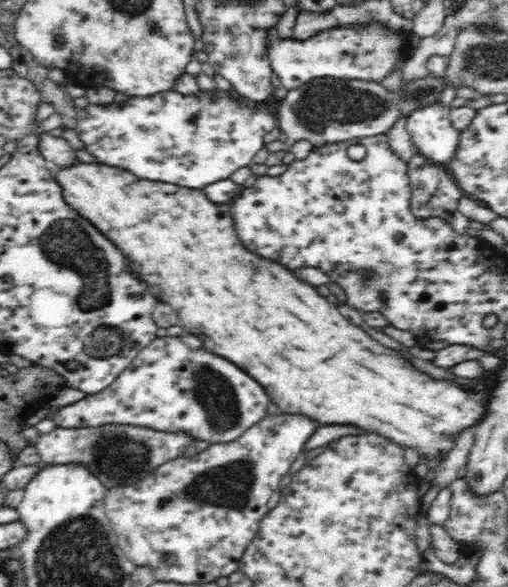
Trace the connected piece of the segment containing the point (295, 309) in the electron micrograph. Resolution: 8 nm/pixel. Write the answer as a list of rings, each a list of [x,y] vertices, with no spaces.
[[[79,163],[79,165],[71,165],[65,169],[53,169],[54,178],[62,187],[62,194],[71,209],[74,209],[79,215],[83,215],[85,219],[89,219],[107,239],[111,239],[121,253],[133,261],[135,265],[135,273],[139,273],[141,281],[147,283],[147,289],[161,301],[169,303],[177,313],[179,313],[179,323],[187,333],[193,333],[197,337],[201,337],[206,350],[223,355],[225,359],[233,361],[239,369],[245,369],[253,379],[257,379],[263,387],[267,387],[267,393],[273,404],[277,404],[282,413],[305,413],[307,417],[313,417],[321,423],[347,423],[347,425],[359,425],[363,431],[371,433],[379,433],[387,439],[395,442],[401,448],[413,448],[417,450],[419,455],[427,457],[439,456],[437,451],[449,451],[453,445],[453,435],[457,431],[461,431],[461,427],[469,427],[479,423],[479,419],[485,415],[485,393],[487,391],[479,391],[475,393],[467,393],[461,387],[449,383],[449,381],[435,381],[429,375],[417,371],[409,361],[405,361],[398,351],[383,347],[381,343],[377,343],[373,337],[369,337],[363,329],[351,323],[348,317],[343,317],[343,313],[339,313],[339,309],[329,303],[325,297],[321,297],[317,293],[317,289],[305,281],[299,281],[291,269],[285,269],[283,265],[263,259],[251,251],[247,251],[243,247],[243,243],[239,241],[235,227],[233,227],[233,219],[231,219],[231,211],[229,205],[221,205],[221,203],[213,203],[205,197],[203,188],[201,189],[185,189],[179,185],[167,185],[161,181],[147,181],[147,179],[139,179],[133,177],[133,173],[117,169],[117,167],[109,167],[100,163]]]

